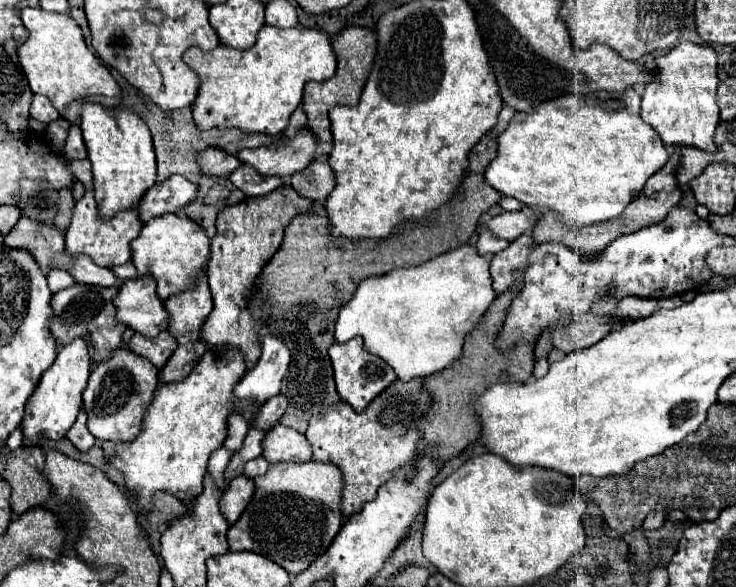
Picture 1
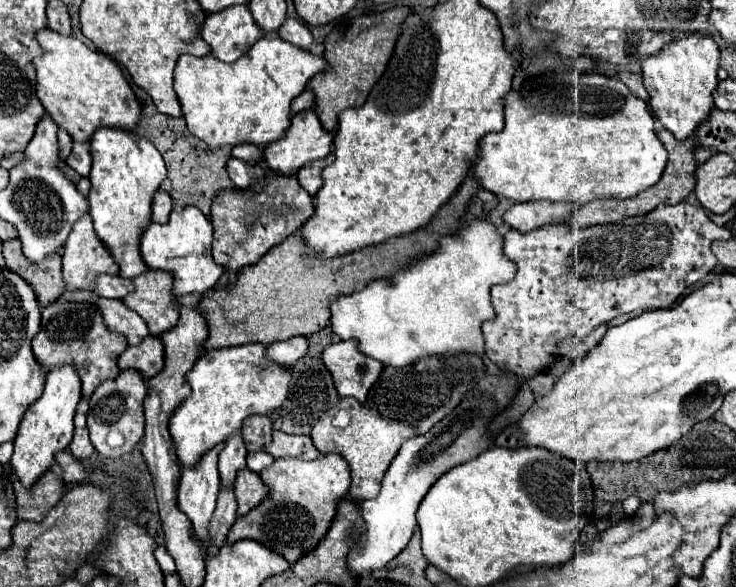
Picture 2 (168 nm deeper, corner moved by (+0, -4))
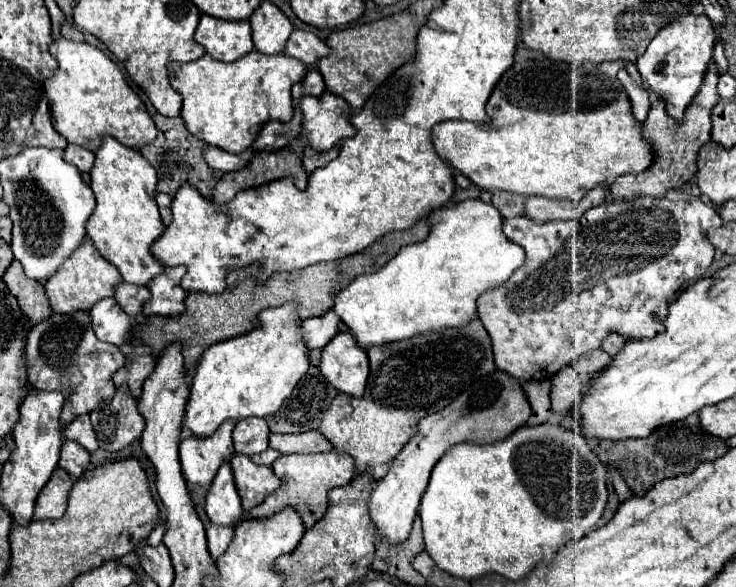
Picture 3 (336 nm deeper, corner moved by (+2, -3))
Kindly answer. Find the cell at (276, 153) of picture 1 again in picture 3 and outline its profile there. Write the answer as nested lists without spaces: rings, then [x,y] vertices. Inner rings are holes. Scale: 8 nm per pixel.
[[[324,91],[320,97],[304,97],[300,109],[304,113],[302,135],[308,137],[310,147],[316,151],[328,151],[340,139],[356,133],[350,123],[350,105],[334,93]]]

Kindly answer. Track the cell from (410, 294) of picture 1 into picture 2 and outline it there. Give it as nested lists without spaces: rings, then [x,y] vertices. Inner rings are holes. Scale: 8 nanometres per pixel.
[[[474,220],[456,236],[444,236],[440,248],[424,258],[414,260],[408,268],[398,272],[392,278],[374,280],[364,290],[340,296],[332,304],[332,332],[340,340],[356,338],[360,352],[382,362],[384,366],[412,366],[428,356],[450,356],[460,352],[478,354],[490,372],[498,368],[484,354],[484,336],[482,324],[494,320],[496,314],[490,304],[490,288],[514,278],[516,268],[502,252],[502,236],[488,222]]]

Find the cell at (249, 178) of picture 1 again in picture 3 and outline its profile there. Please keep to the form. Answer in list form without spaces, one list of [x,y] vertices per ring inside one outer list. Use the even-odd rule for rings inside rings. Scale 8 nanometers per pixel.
[[[206,145],[204,147],[204,161],[212,167],[212,169],[218,169],[218,171],[236,171],[236,169],[242,169],[246,165],[246,159],[240,157],[240,155],[232,155],[232,153],[226,153],[218,147],[212,147],[212,145]]]

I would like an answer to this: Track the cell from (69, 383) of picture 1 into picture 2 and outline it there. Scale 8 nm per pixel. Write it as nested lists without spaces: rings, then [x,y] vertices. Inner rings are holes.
[[[62,364],[60,368],[48,372],[42,396],[26,410],[14,440],[14,454],[10,460],[10,468],[24,486],[32,486],[40,478],[40,474],[50,468],[50,464],[54,462],[54,454],[68,448],[74,436],[72,420],[80,398],[82,398],[82,384],[72,364]]]

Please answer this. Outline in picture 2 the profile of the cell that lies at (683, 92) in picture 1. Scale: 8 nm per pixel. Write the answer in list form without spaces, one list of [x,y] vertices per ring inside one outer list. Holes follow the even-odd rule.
[[[688,34],[676,42],[670,42],[656,56],[648,56],[642,62],[644,88],[650,94],[650,106],[656,120],[674,134],[678,140],[686,140],[696,134],[698,126],[706,122],[714,106],[712,92],[718,84],[718,44],[710,36]]]

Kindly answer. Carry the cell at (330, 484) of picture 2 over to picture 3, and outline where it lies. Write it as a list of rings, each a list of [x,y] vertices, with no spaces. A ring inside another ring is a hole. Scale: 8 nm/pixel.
[[[330,451],[330,453],[308,453],[308,455],[282,455],[280,459],[274,461],[272,465],[274,473],[280,477],[282,485],[268,497],[264,499],[262,505],[250,509],[244,519],[252,519],[252,517],[270,517],[272,513],[278,513],[282,507],[294,507],[300,511],[306,529],[310,529],[316,521],[320,521],[326,513],[326,493],[334,487],[342,487],[348,485],[348,481],[354,479],[356,469],[354,469],[354,461],[350,455],[342,455],[338,451]]]

